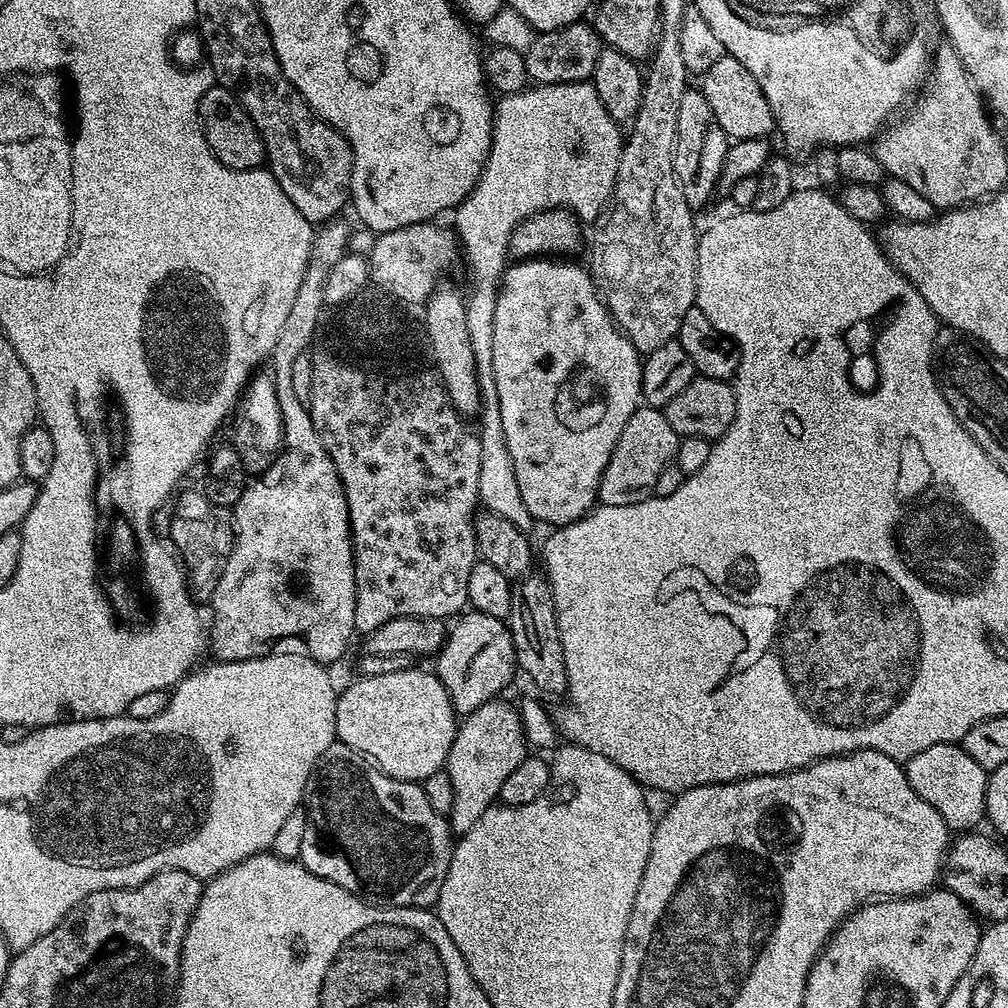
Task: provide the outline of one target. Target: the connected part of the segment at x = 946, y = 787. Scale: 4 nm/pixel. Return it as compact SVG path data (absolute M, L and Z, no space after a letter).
M959 743L930 746L922 750L922 754L910 757L903 769L914 794L930 802L930 806L934 806L934 810L942 814L949 829L964 834L975 829L972 827L979 820L985 819L988 772L982 766L978 766L978 762L974 762L974 758L970 758L970 754L966 754L966 750Z

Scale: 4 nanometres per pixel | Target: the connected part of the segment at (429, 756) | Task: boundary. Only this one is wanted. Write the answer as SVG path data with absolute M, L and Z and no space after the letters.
M419 666L411 668L403 668L394 674L378 674L377 676L360 676L349 686L348 689L341 691L336 698L336 740L341 744L350 746L354 750L358 750L362 755L367 756L380 771L385 772L387 776L393 776L399 780L414 780L422 782L426 778L430 778L430 774L441 771L447 765L448 755L450 754L450 746L456 737L456 729L458 727L458 713L452 709L450 698L446 694L446 690L442 686L442 682L437 678L435 671L428 670L423 672Z

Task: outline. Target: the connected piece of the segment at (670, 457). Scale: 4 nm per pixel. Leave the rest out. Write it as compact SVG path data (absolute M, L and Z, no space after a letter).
M647 406L636 408L626 421L626 426L622 426L622 434L618 434L618 446L614 446L610 462L606 462L606 470L596 491L597 501L606 506L630 506L634 502L647 500L653 495L653 488L662 470L675 461L680 442L681 437L677 436L674 426L666 422L661 409Z

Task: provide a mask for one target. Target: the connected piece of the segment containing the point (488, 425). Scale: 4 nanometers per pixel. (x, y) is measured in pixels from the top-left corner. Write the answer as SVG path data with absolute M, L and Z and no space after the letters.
M577 82L574 84L536 84L521 90L521 92L510 92L501 95L494 104L494 115L492 118L492 145L488 151L488 157L484 163L482 174L478 178L476 185L470 190L470 194L461 204L456 205L454 215L456 215L456 224L454 231L458 241L459 251L462 253L462 260L468 263L468 288L466 287L466 321L467 329L470 334L471 349L474 350L474 366L477 368L478 386L481 392L481 406L478 413L480 428L478 435L480 445L482 446L482 466L478 470L478 490L480 491L480 504L487 511L498 514L502 518L509 520L525 530L533 527L534 521L530 510L526 510L526 502L522 502L522 490L518 490L518 478L514 478L514 466L510 458L510 450L506 450L506 438L502 434L502 410L498 406L498 382L494 382L494 306L496 305L496 294L500 286L500 278L504 274L504 269L510 260L509 244L511 235L514 234L515 228L526 219L538 215L542 211L550 211L552 208L567 209L580 222L591 222L599 219L601 213L607 209L609 201L612 199L614 182L618 174L618 162L620 161L620 149L622 147L622 132L620 136L621 125L602 106L602 98L598 98L598 90L591 82Z

